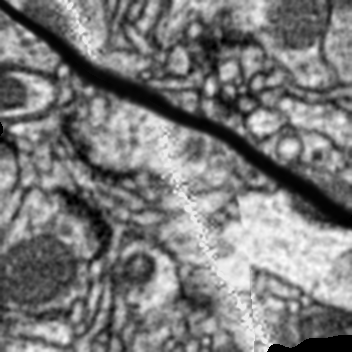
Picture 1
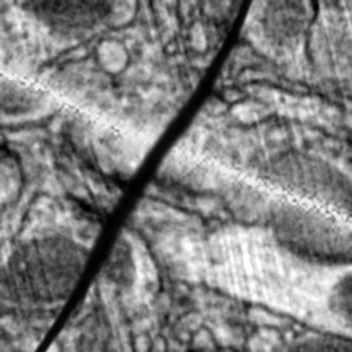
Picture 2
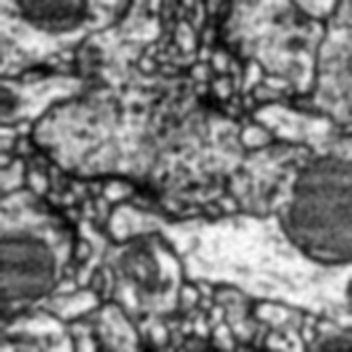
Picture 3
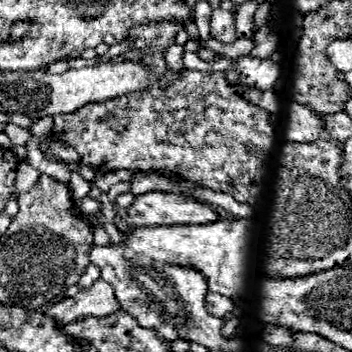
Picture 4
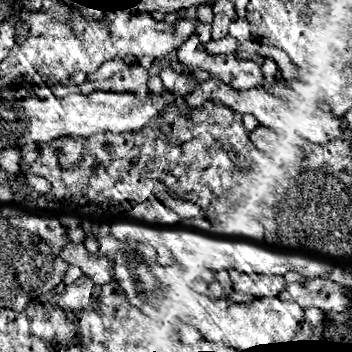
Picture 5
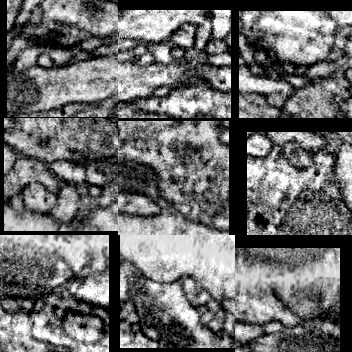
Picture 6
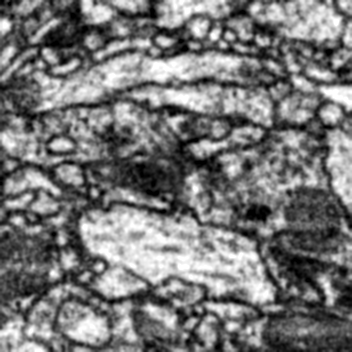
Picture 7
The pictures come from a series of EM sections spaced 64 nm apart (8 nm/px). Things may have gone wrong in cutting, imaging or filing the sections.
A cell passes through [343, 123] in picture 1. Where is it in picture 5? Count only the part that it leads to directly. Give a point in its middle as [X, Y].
[315, 121]

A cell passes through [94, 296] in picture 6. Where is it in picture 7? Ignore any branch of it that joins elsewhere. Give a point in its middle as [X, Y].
[116, 284]

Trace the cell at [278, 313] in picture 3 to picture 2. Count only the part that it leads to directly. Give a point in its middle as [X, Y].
[259, 316]

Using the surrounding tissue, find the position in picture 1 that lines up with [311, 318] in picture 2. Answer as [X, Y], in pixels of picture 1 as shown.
[316, 291]

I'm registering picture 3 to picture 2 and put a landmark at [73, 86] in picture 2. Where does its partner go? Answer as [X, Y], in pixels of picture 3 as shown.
[60, 88]

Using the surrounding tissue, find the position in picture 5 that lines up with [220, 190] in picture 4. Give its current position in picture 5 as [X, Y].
[188, 196]

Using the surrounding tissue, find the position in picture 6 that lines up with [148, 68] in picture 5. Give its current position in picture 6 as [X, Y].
[144, 47]

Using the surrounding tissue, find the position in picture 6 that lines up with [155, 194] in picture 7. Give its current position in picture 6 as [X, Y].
[140, 195]

